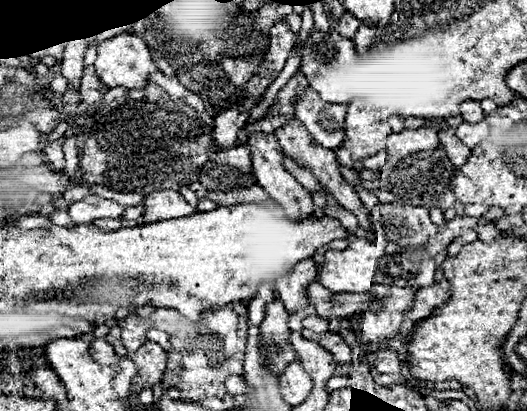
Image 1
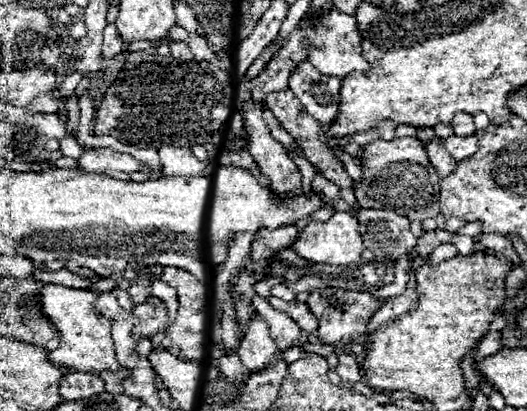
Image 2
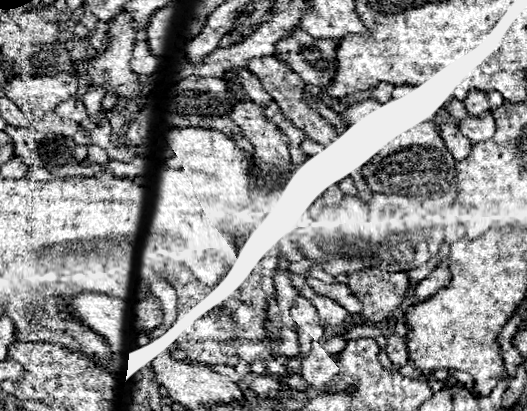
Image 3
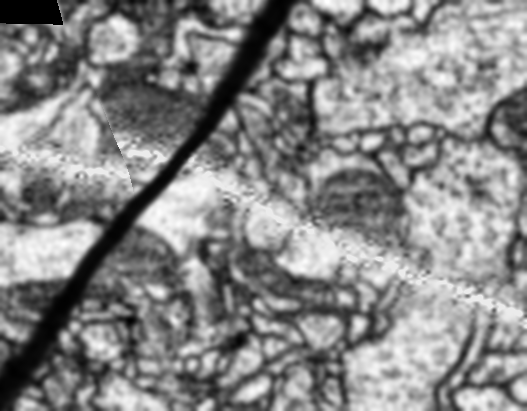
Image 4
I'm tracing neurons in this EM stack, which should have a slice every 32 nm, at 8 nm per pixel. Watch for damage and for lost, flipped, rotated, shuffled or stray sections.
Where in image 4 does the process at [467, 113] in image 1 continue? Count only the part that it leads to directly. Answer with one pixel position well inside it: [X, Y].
[420, 134]

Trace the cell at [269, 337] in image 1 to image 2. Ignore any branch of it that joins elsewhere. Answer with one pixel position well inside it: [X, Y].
[245, 285]

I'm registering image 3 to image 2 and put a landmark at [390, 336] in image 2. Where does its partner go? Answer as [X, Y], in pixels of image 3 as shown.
[431, 313]

